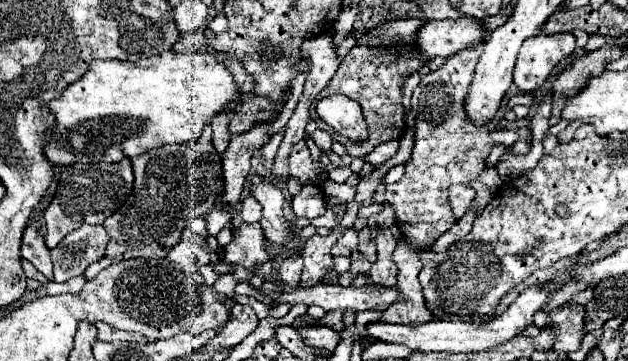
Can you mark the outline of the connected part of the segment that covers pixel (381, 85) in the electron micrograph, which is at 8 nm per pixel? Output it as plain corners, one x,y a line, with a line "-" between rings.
394,18
394,20
378,24
376,28
370,28
366,32
366,36
372,36
374,42
372,44
358,42
342,58
342,62
340,62
336,74
332,76
332,80
328,82
328,86
318,94
318,100
324,96
330,96
330,94
344,94
344,96
356,100
362,106
364,118
368,120
368,126
370,126
370,138
366,142
362,142
358,146
356,142
338,138
340,134
320,120
317,115
315,109
317,98
312,101
310,118
317,123
319,128
327,130
334,141
340,142
350,156
364,156
364,150
372,150
374,146
378,146
382,142
402,136
404,130
400,130
398,124
404,122
404,108
396,100
396,88
400,88
400,80
404,76
418,72
422,66
426,66
430,62
430,58
414,56
414,52
410,52
410,48
406,48
406,44
410,44
410,40
414,40
414,32
418,32
418,28
422,28
422,24
426,24
426,20
422,20
422,18

